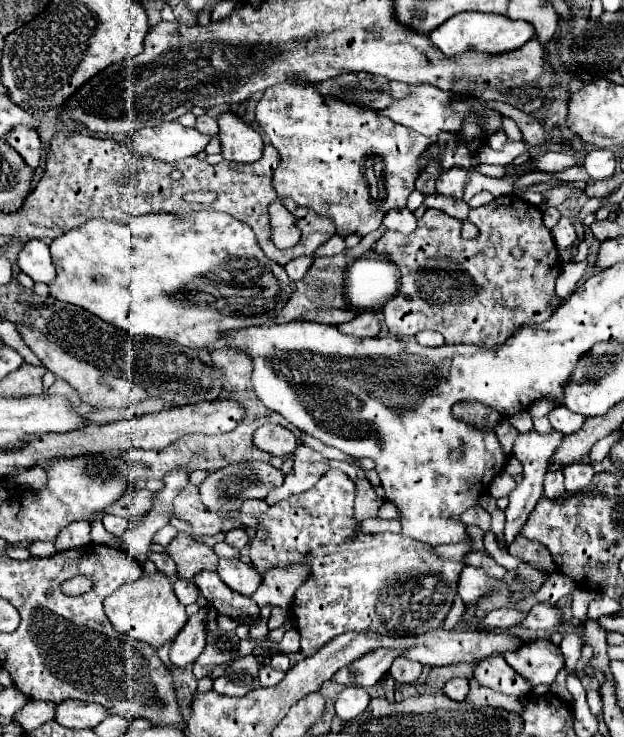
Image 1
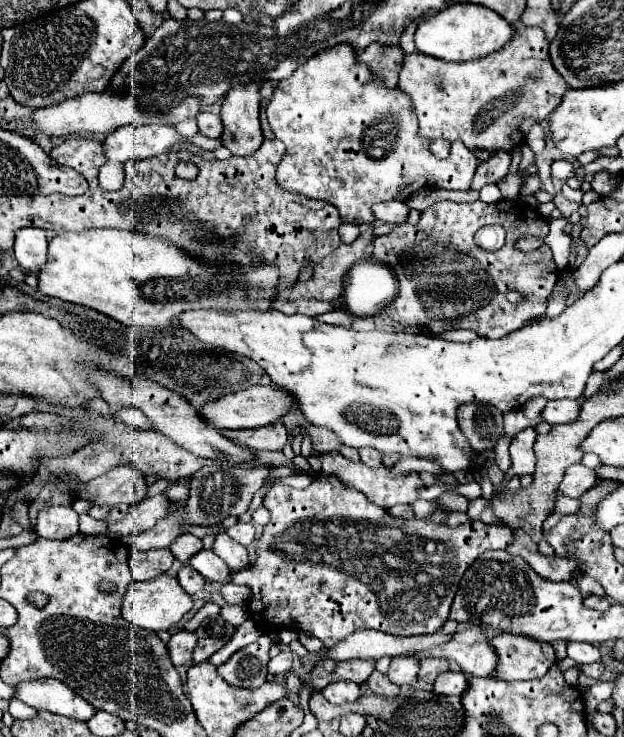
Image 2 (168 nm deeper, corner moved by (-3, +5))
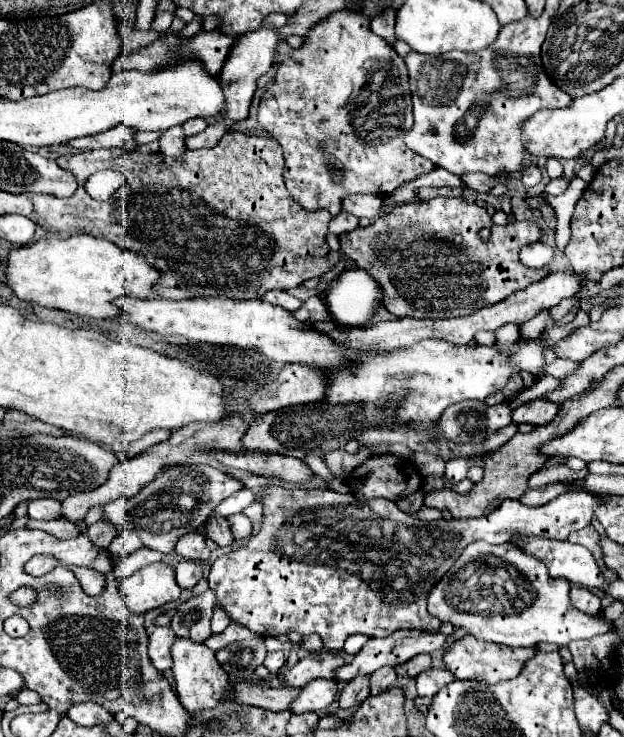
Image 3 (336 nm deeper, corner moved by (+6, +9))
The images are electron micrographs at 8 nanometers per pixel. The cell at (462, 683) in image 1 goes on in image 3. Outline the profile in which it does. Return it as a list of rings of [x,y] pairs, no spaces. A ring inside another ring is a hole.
[[[435,667],[427,669],[427,671],[423,671],[423,673],[419,673],[415,677],[415,681],[417,681],[417,693],[421,697],[433,697],[439,689],[449,685],[453,679],[455,677],[447,669],[435,669]]]

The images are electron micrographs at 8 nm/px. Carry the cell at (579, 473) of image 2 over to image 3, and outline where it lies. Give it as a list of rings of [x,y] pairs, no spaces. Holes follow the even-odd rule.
[[[551,483],[551,485],[539,487],[539,489],[535,489],[535,491],[527,491],[519,501],[521,501],[523,505],[529,505],[529,507],[541,507],[541,505],[549,503],[551,499],[555,499],[557,495],[561,495],[561,493],[565,493],[565,491],[567,491],[565,485],[561,485],[561,483]]]

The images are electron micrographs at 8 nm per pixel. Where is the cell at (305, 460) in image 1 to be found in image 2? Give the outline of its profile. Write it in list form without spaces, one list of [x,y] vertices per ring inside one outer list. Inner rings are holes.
[[[330,451],[330,453],[314,453],[320,457],[320,465],[322,465],[322,471],[324,473],[336,473],[344,483],[352,485],[354,489],[362,491],[374,505],[382,507],[382,509],[390,509],[398,503],[412,503],[418,499],[418,493],[416,489],[422,485],[418,473],[404,473],[404,475],[398,475],[394,479],[386,477],[388,475],[388,467],[380,467],[380,469],[370,469],[368,465],[364,463],[354,463],[354,461],[348,461],[344,459],[340,453],[336,451]]]

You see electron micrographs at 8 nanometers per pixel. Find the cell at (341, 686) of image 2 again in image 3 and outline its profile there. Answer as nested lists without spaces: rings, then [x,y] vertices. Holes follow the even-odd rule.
[[[313,679],[307,683],[301,693],[291,701],[291,713],[307,713],[307,711],[323,711],[335,703],[337,697],[337,683],[333,679]]]

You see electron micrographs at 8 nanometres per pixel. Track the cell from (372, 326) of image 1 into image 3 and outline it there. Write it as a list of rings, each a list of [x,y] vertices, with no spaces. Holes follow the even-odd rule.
[[[319,297],[307,299],[299,309],[293,311],[293,315],[295,315],[299,321],[305,321],[305,319],[329,319],[327,307],[325,307],[325,303],[323,303]]]

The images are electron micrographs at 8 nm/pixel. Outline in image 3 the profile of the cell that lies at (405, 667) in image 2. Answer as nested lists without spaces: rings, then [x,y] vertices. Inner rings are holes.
[[[381,667],[371,675],[371,695],[379,695],[387,691],[397,679],[397,673],[393,667]]]

